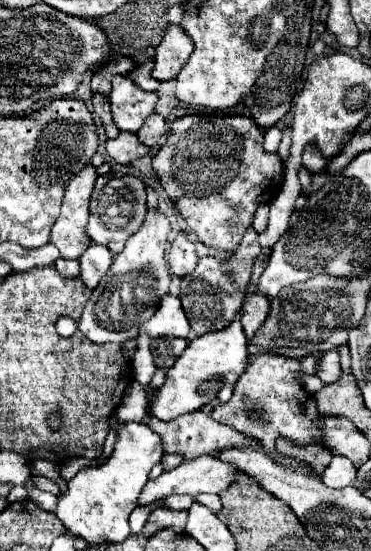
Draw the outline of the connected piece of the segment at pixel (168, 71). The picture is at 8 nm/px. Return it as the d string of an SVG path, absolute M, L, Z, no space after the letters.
M169 25L161 43L155 49L155 67L151 77L157 81L171 81L191 55L191 39L183 35L179 25Z

